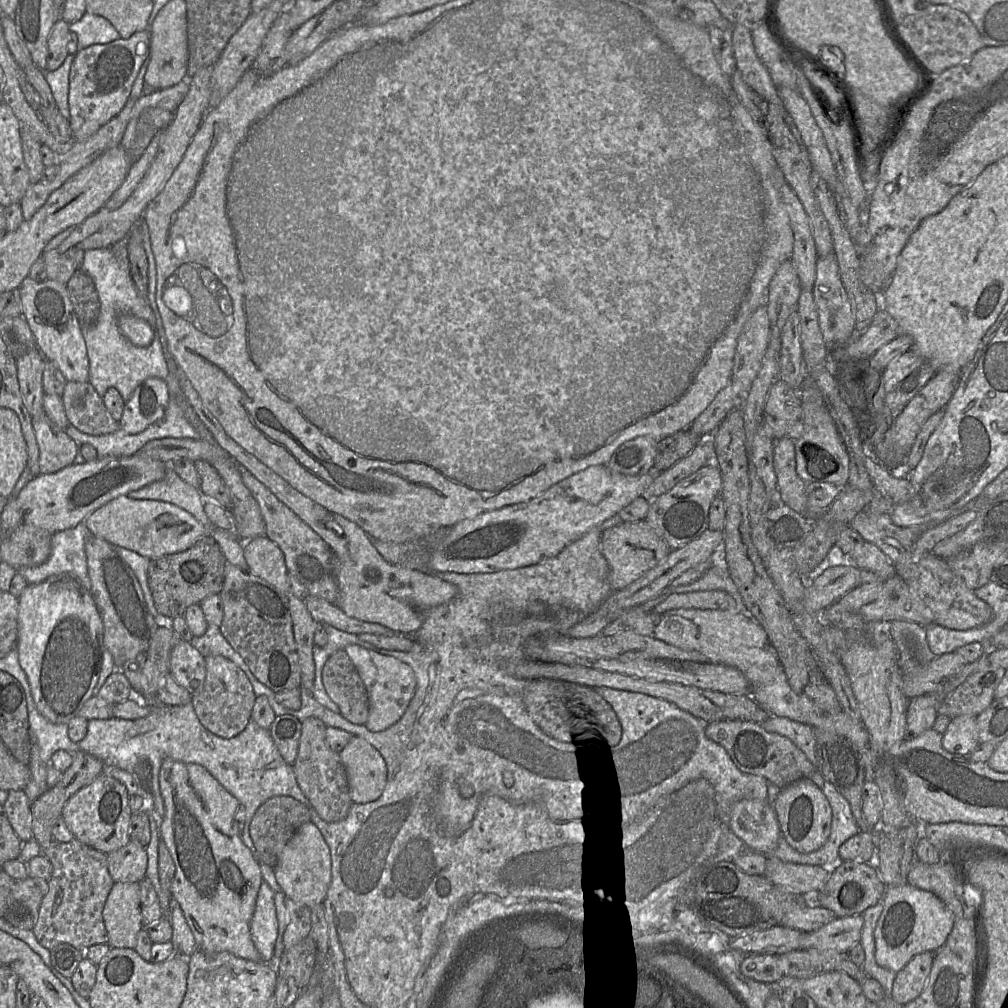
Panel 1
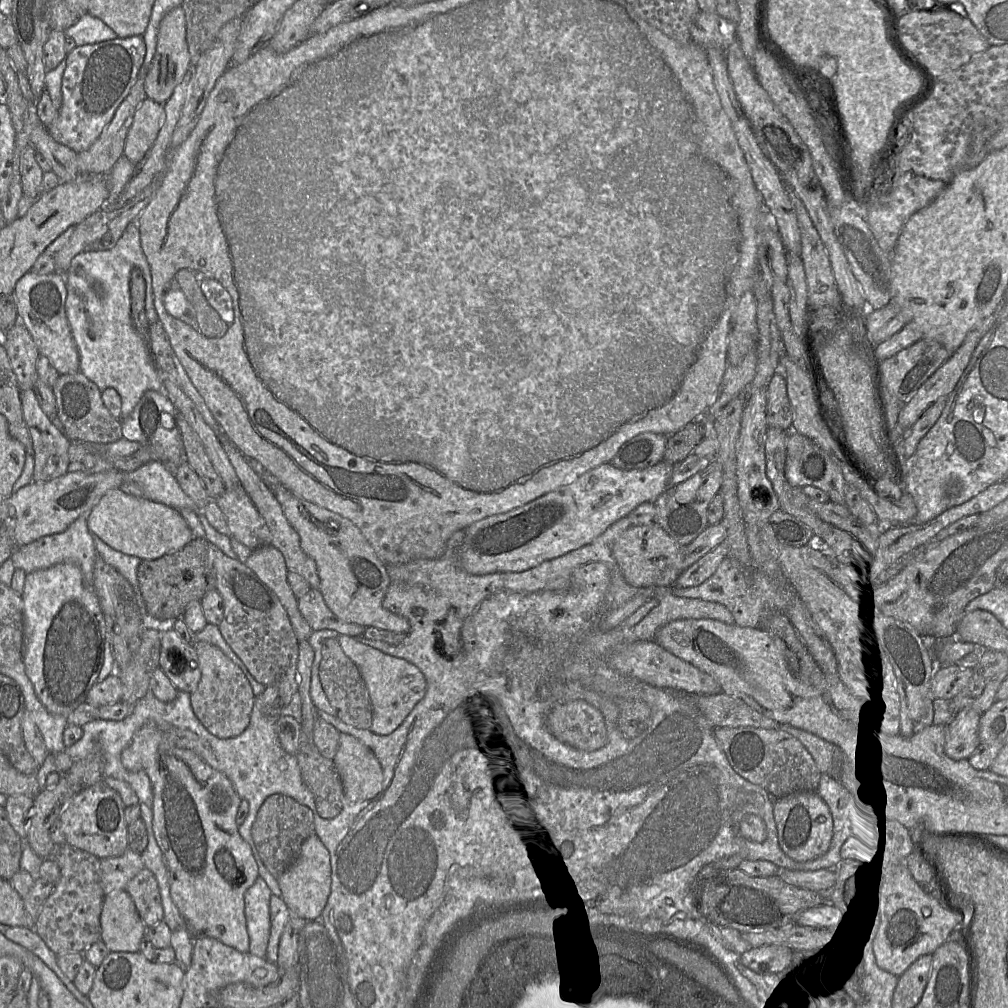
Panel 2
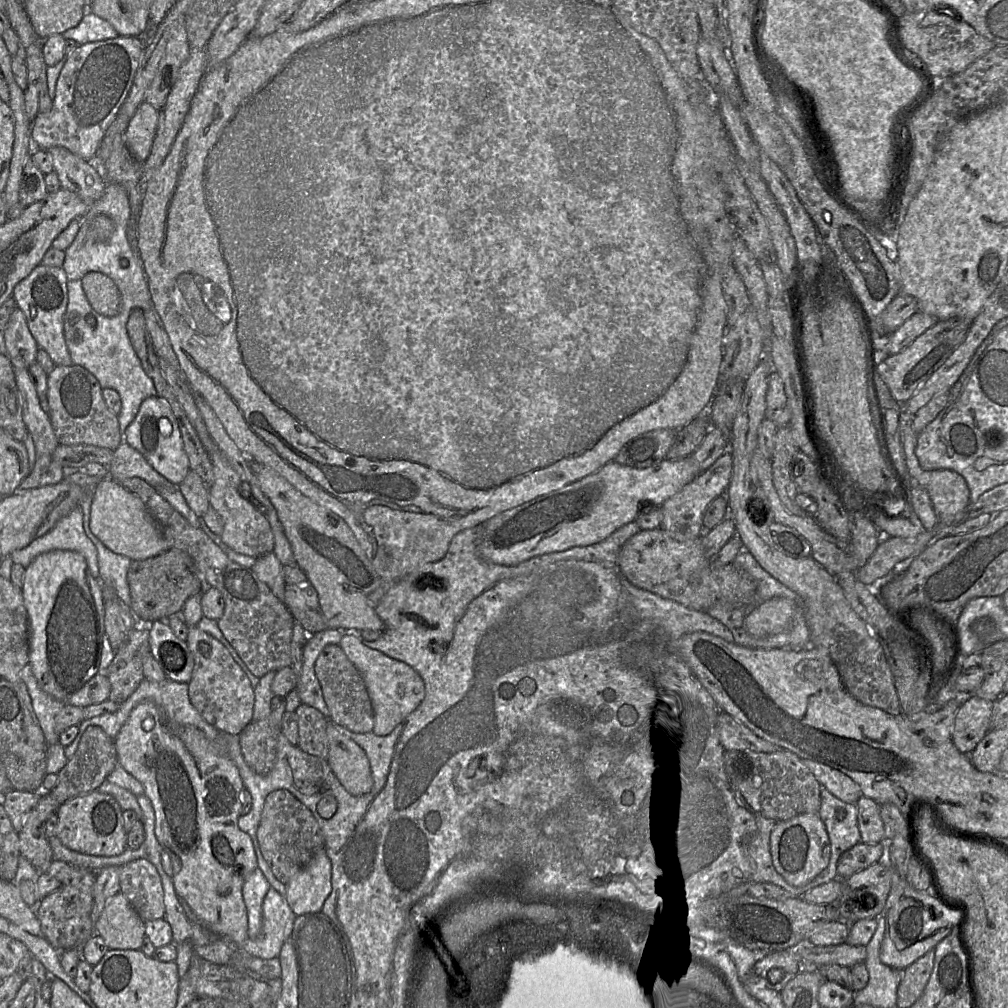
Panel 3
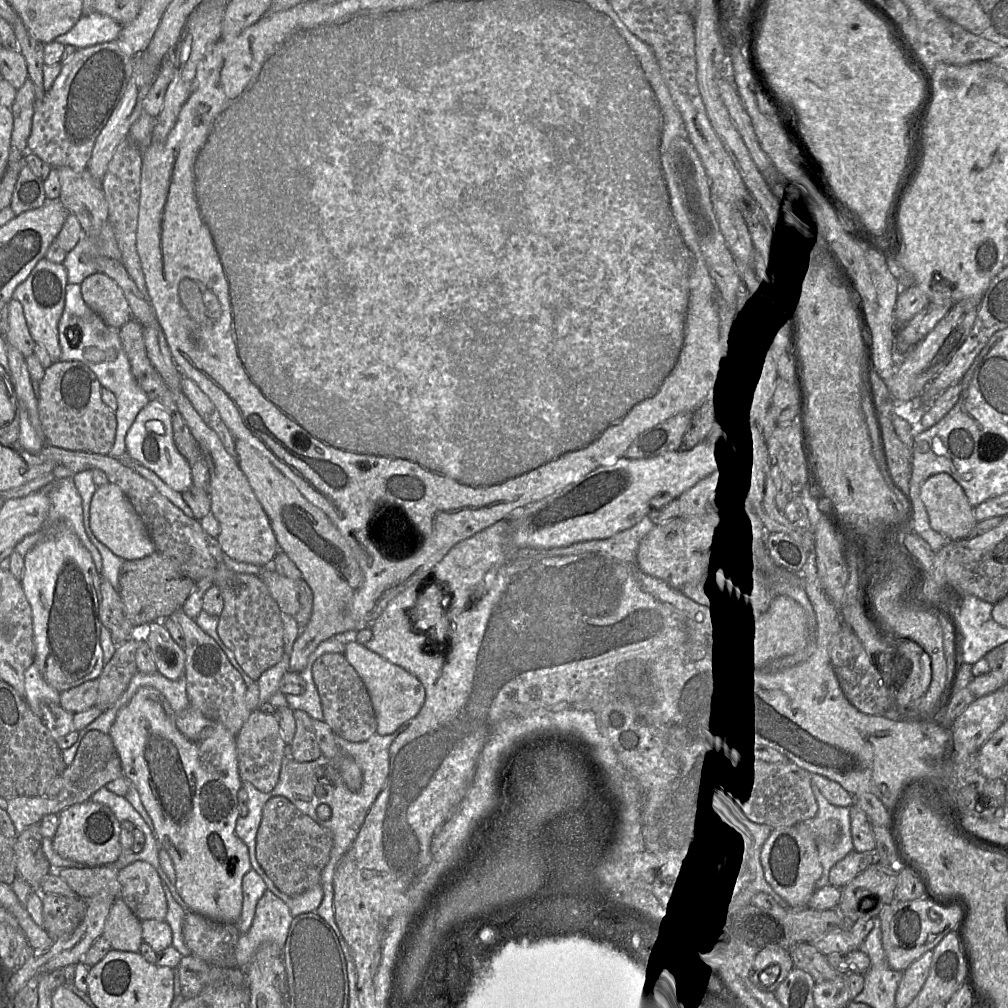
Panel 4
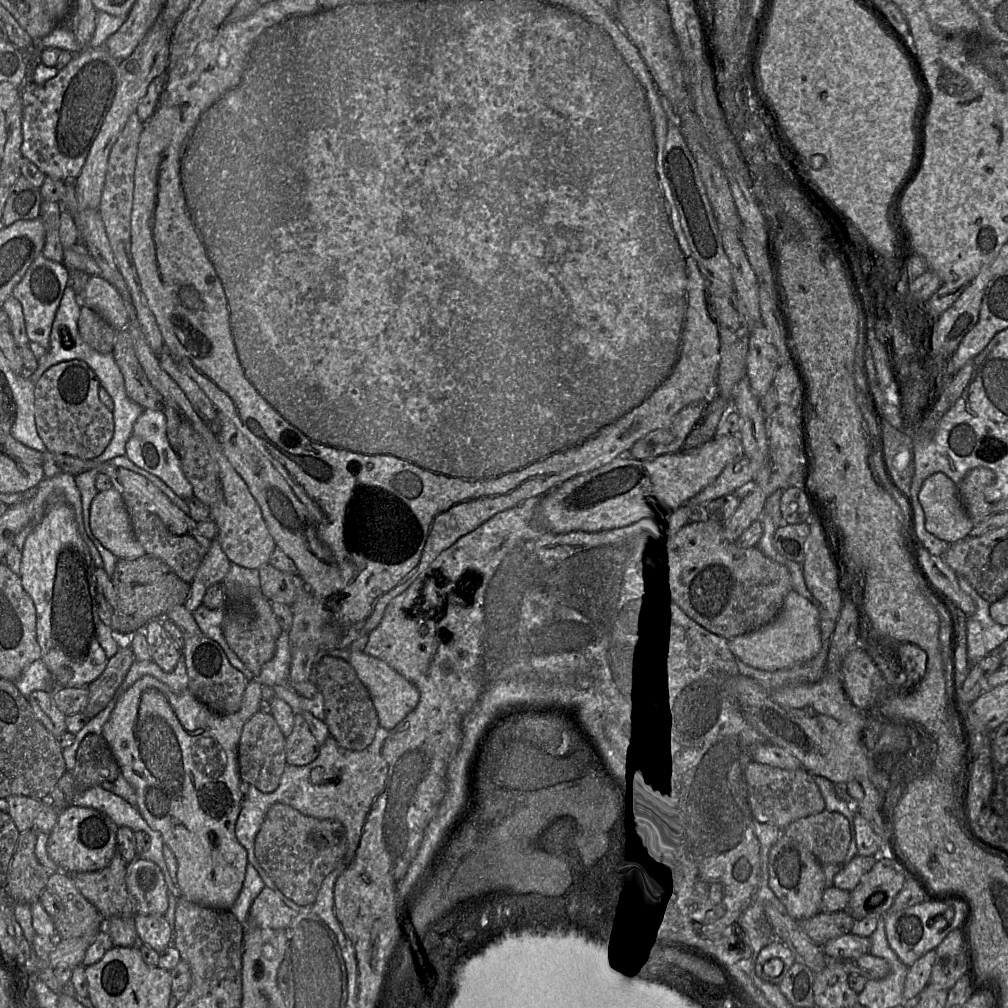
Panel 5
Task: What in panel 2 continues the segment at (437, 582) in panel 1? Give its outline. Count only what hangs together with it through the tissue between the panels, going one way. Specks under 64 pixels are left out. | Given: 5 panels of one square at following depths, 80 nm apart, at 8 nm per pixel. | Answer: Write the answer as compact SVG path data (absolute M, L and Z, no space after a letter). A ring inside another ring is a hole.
M283 485L271 486L271 490L282 506L288 522L299 534L302 550L317 565L320 578L319 591L330 610L345 622L407 634L410 630L408 619L383 607L383 600L390 584L387 565L378 557L360 529L340 514L296 497Z

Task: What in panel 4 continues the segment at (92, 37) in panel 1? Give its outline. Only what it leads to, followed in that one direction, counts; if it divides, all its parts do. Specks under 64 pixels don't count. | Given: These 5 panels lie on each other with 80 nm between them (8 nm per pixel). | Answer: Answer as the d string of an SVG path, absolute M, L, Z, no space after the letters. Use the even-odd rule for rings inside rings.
M94 11L82 15L67 33L59 35L54 41L82 49L117 40L122 28L113 18Z

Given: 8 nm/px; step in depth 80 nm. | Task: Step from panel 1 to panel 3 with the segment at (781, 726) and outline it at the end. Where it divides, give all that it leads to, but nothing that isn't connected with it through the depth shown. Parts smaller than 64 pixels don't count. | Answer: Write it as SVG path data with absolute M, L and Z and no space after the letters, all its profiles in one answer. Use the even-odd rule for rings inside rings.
M810 760L802 762L815 776L820 785L824 786L839 800L845 803L856 803L861 796L859 785L842 772Z

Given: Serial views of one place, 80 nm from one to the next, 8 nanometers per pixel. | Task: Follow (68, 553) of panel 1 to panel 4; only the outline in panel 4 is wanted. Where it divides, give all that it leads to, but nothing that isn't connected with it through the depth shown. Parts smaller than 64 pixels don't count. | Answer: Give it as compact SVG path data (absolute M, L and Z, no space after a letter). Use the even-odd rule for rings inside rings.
M73 477L55 479L43 487L41 492L48 495L50 509L43 527L22 539L15 552L25 556L35 545L54 536L61 530L70 530L90 552L97 571L102 572L102 558L96 546L90 541L84 528L82 498L75 486Z

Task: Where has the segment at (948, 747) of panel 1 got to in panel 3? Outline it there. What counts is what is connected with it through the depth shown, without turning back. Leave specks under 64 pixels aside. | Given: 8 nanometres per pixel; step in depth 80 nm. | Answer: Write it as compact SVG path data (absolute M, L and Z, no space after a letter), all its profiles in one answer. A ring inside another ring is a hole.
M975 695L962 702L952 729L952 742L960 753L971 754L991 730L993 706L993 701Z

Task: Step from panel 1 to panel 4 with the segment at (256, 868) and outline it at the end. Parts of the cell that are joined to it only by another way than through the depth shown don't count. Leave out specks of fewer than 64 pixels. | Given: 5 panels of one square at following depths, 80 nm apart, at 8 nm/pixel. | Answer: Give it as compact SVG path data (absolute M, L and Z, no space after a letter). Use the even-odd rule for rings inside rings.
M150 686L140 687L131 700L118 711L108 734L119 755L123 776L126 777L139 792L142 804L152 819L160 848L165 849L172 859L176 873L174 887L179 892L183 901L191 911L206 918L218 922L236 924L242 912L242 880L244 875L252 868L248 848L235 833L236 821L240 816L237 793L242 787L242 781L238 771L236 736L222 724L206 718L200 711L192 706L189 706L182 712L173 711L164 696Z

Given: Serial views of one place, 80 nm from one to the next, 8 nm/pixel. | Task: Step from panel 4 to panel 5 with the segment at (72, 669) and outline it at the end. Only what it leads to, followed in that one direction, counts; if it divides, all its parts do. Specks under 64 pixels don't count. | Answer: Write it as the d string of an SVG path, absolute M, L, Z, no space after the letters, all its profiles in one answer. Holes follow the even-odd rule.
M53 499L40 524L25 540L19 577L36 608L36 637L41 659L59 688L88 686L102 674L109 661L98 641L100 617L95 568L90 551L79 533L73 509L63 499Z

